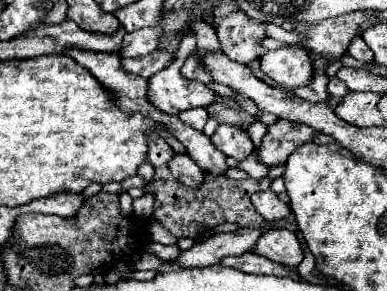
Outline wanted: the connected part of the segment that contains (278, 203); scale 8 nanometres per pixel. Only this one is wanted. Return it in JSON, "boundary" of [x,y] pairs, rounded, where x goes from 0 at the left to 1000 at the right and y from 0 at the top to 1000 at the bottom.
{"boundary":[[[669,656],[649,677],[654,711],[664,718],[664,732],[685,753],[685,759],[716,759],[716,753],[736,753],[747,746],[752,718],[747,704],[736,704],[705,656]]]}

